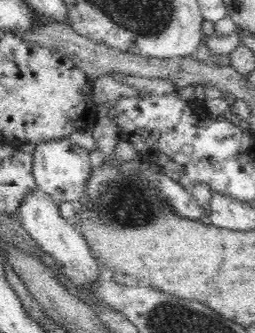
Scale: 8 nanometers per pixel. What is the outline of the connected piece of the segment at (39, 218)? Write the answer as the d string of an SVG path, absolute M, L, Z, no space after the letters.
M38 187L21 199L17 209L17 216L22 227L36 240L36 243L58 262L62 274L74 282L80 290L85 290L95 284L95 279L104 276L99 263L90 251L88 242L77 231L71 220L62 218L60 208L55 199L44 193Z

